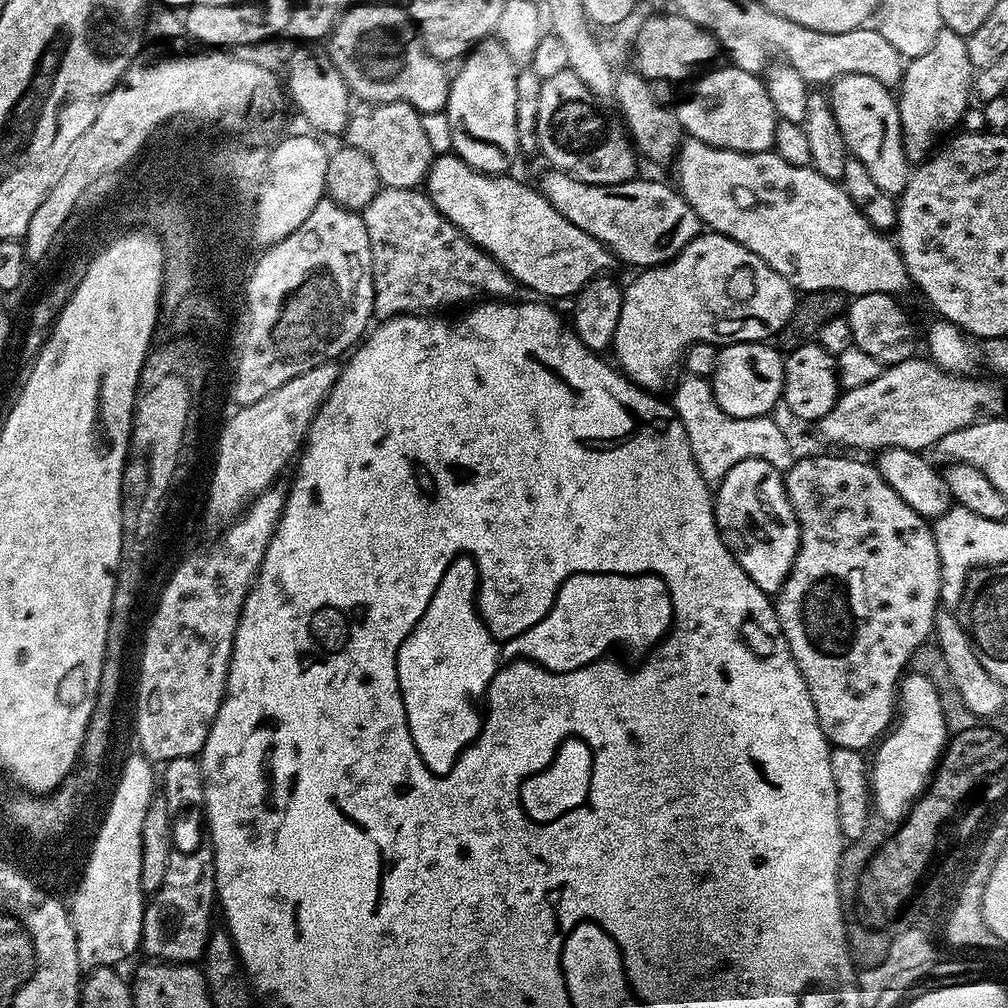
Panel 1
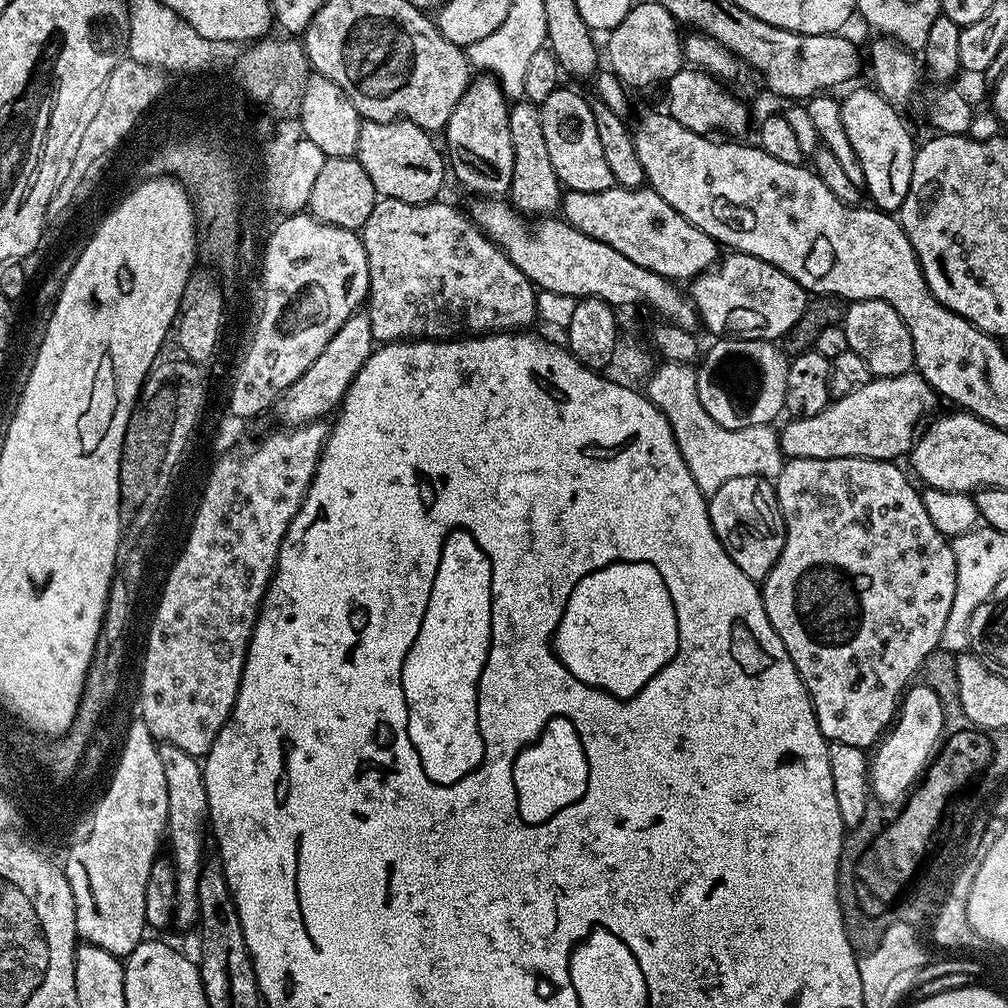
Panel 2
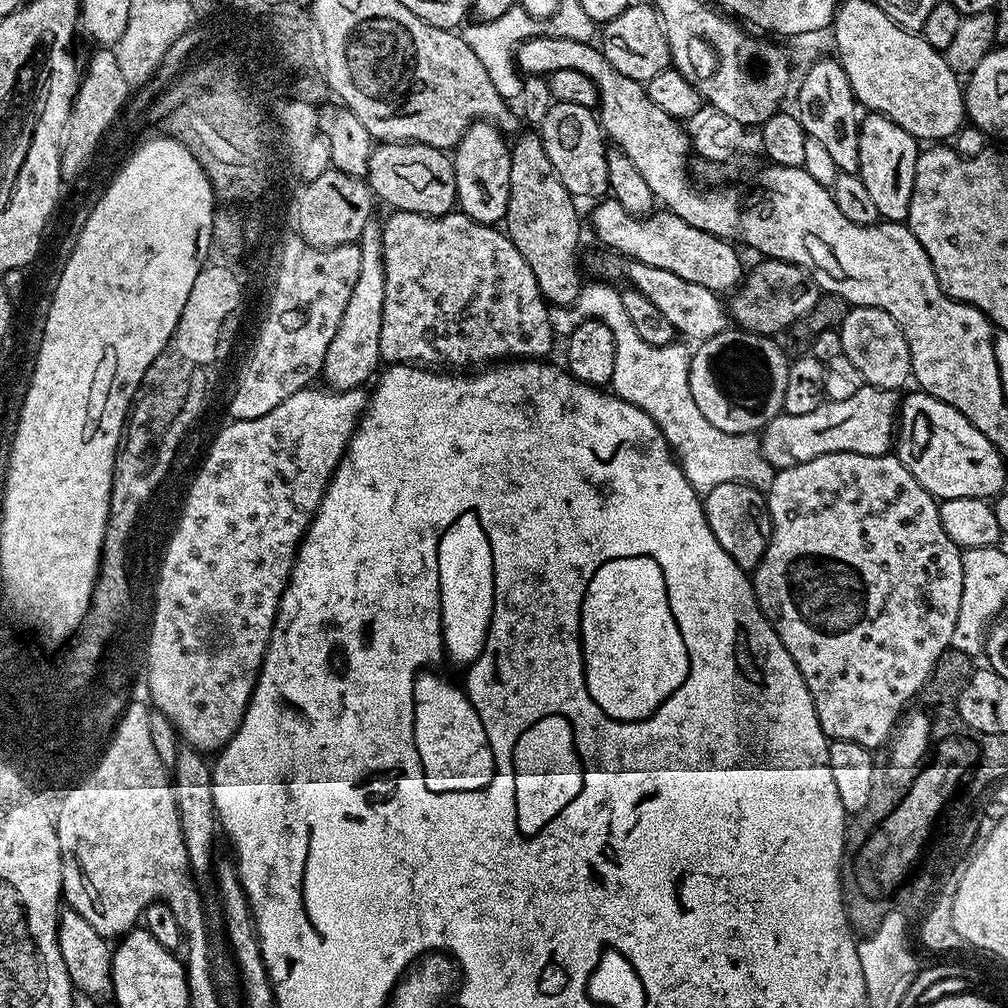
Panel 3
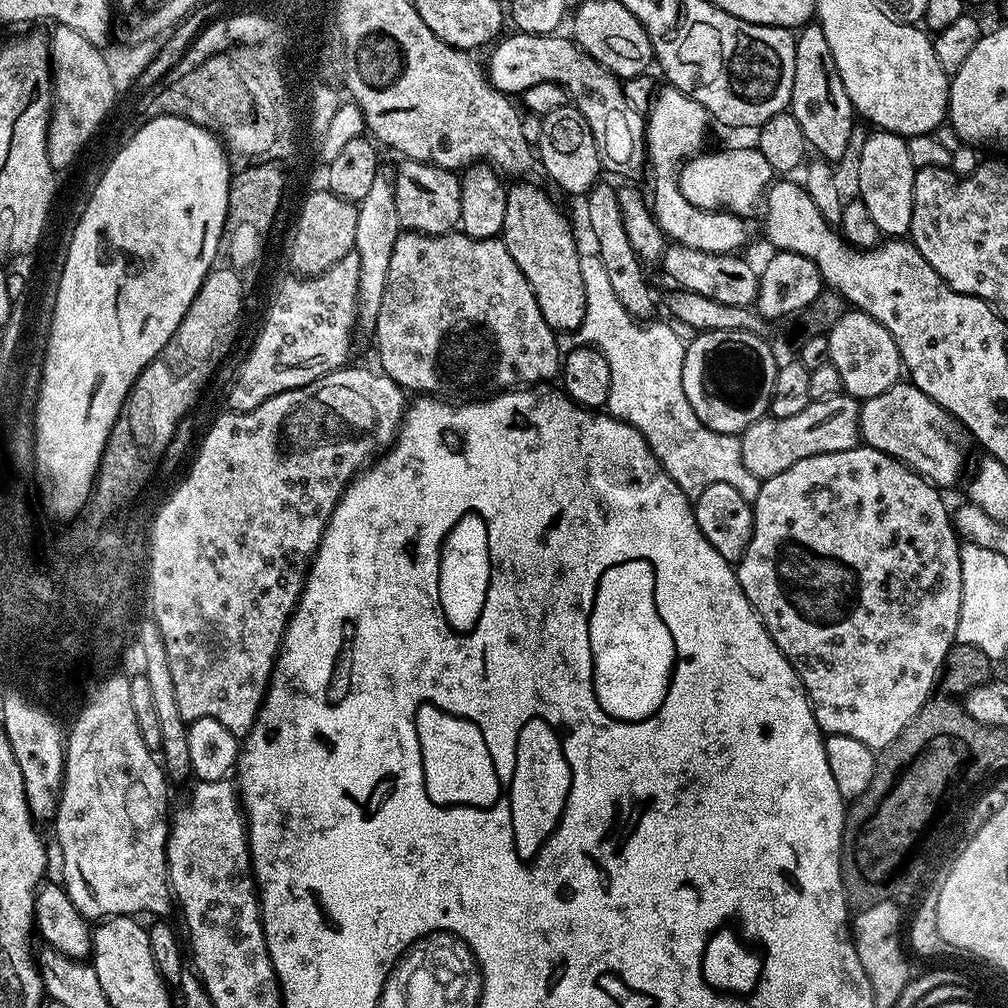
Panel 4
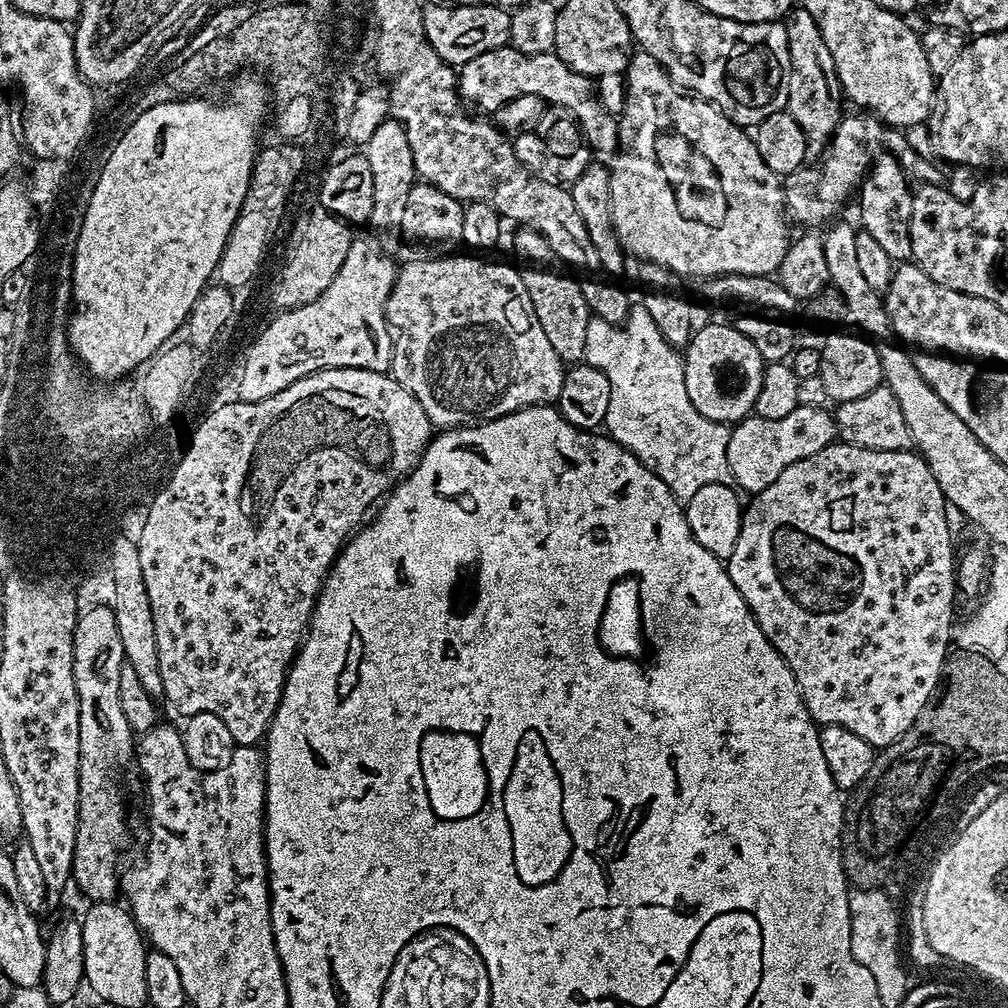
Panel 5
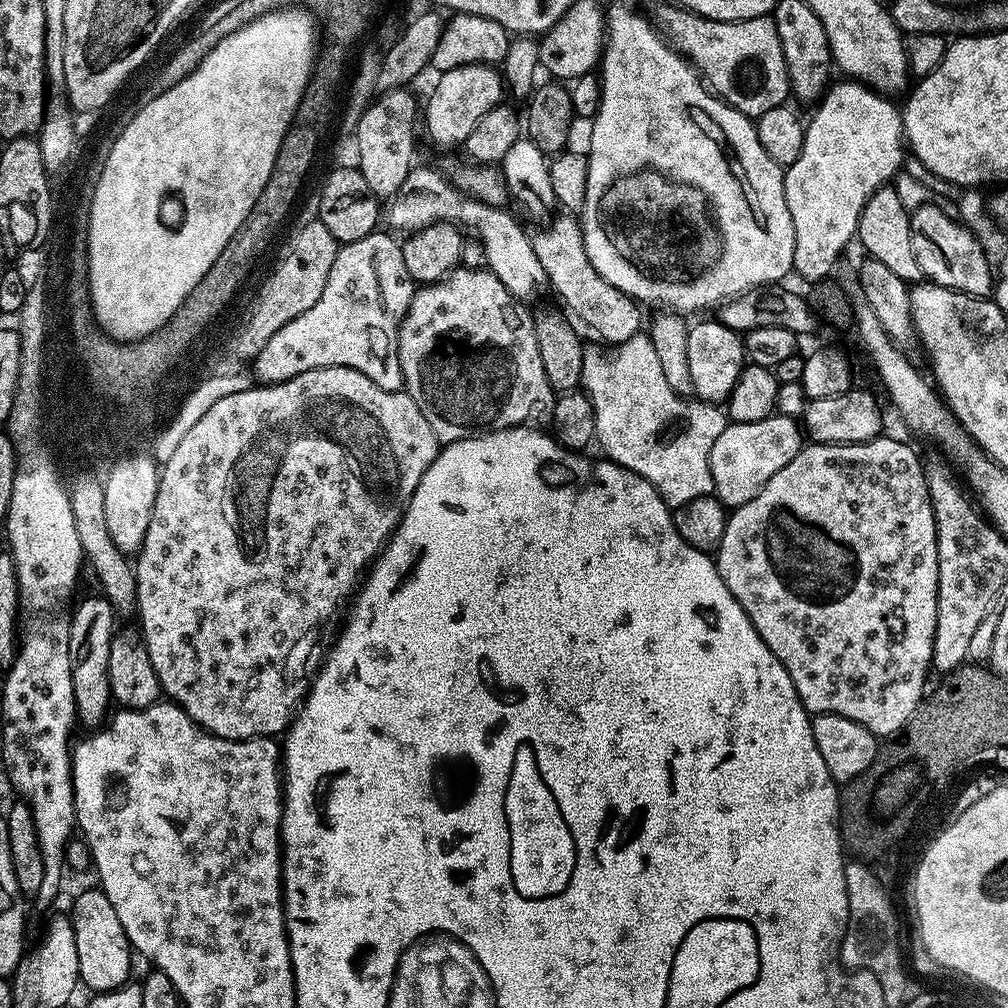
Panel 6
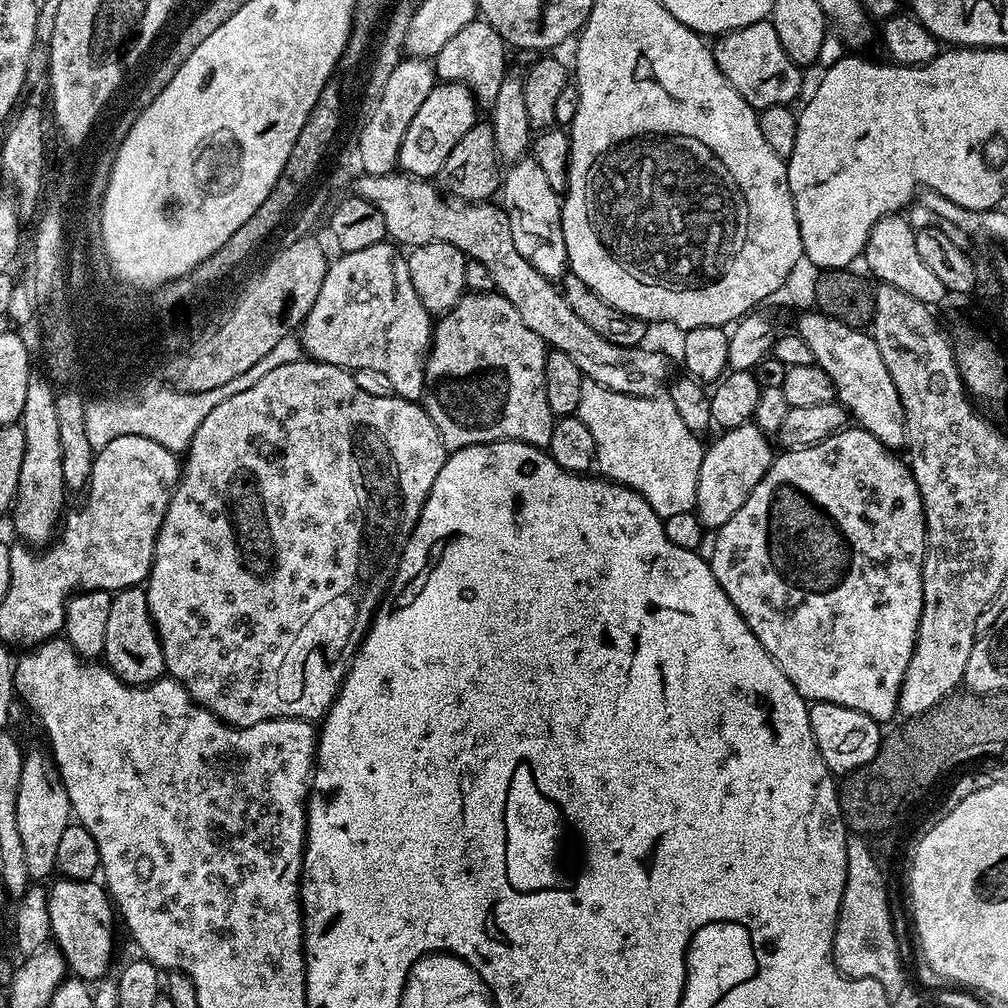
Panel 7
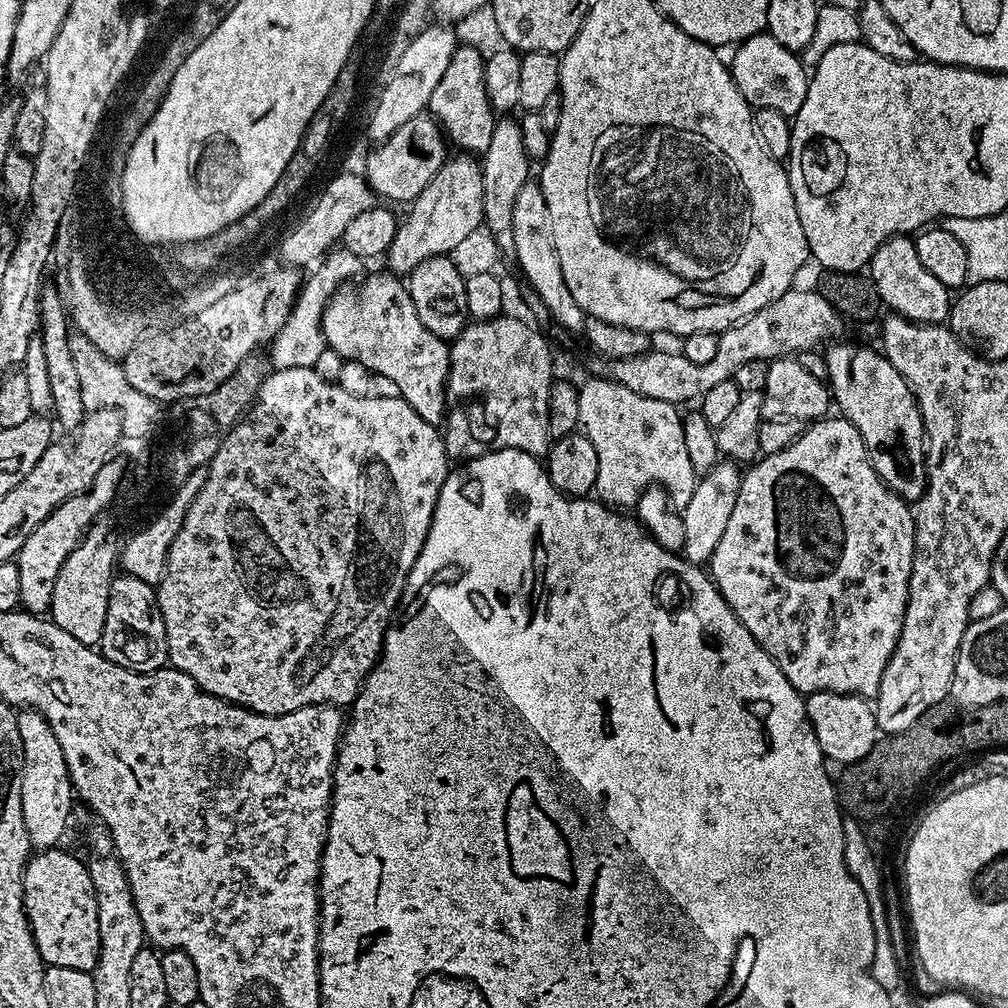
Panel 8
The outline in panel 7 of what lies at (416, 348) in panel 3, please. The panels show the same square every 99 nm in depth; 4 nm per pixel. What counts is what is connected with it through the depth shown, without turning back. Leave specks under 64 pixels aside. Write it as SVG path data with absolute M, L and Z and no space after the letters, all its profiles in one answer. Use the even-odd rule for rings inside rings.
M468 292L461 296L449 312L435 321L430 351L424 361L422 407L428 411L444 447L455 450L499 440L517 440L547 449L554 417L544 389L545 355L544 341L522 322L522 314L499 292Z

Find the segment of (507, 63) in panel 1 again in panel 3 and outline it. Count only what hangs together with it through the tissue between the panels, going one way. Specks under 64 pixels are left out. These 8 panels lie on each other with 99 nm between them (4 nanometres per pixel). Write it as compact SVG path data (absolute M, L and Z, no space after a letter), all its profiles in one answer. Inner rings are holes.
M491 122L471 124L464 131L464 137L456 143L452 165L456 175L456 199L459 211L465 212L474 222L499 225L504 219L510 202L510 144L505 133Z

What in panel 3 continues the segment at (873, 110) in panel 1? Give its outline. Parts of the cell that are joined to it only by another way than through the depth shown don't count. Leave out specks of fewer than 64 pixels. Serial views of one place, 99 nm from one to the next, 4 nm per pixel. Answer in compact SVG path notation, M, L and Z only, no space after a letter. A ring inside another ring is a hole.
M868 114L861 119L858 134L858 175L870 193L874 206L878 206L878 214L885 221L907 221L908 203L914 190L914 170L920 153L916 137L902 130L902 126L890 122L890 118Z

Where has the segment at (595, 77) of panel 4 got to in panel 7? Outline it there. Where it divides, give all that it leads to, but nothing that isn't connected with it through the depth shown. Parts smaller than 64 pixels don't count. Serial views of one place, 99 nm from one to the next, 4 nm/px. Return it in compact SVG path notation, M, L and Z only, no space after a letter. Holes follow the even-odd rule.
M437 83L435 88L426 94L426 102L418 106L418 114L414 114L410 126L406 126L406 134L402 138L398 168L401 173L421 178L439 177L446 158L450 158L450 150L458 146L462 134L470 130L478 122L478 105L472 91L464 84Z

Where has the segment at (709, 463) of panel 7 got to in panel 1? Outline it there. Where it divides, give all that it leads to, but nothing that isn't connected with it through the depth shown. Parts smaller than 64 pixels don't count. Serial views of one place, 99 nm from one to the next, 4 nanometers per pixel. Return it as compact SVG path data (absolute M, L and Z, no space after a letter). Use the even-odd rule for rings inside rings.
M913 358L911 360L903 360L897 364L887 365L880 373L878 378L874 378L874 382L866 382L866 386L858 386L858 390L847 390L841 395L840 399L836 401L836 405L830 410L830 414L826 414L818 421L818 428L820 428L820 436L828 444L837 444L837 449L840 450L856 450L852 448L861 448L864 452L872 452L872 454L879 454L887 448L905 448L908 451L923 453L928 448L931 449L939 440L946 438L946 434L950 434L954 430L962 430L966 426L976 424L980 420L990 420L993 418L1000 418L1005 415L1004 412L1004 392L996 384L991 384L988 380L972 380L971 375L956 376L953 372L942 370L936 364L932 363L931 359Z

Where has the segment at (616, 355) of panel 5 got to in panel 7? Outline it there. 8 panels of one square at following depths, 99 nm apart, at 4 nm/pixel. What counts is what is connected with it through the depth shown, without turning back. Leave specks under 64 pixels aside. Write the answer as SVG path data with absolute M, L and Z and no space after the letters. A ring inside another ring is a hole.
M584 379L576 415L586 422L594 438L595 467L603 479L624 484L645 496L654 514L661 518L695 509L698 474L702 470L706 444L682 422L672 400L622 394Z

